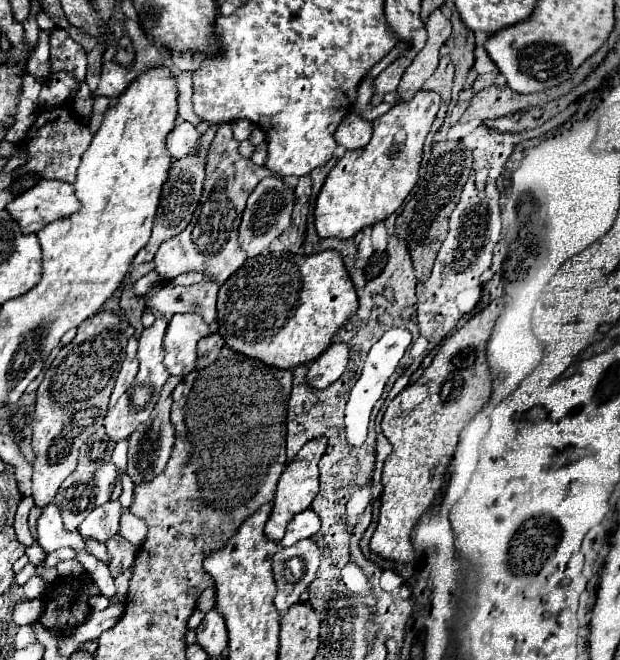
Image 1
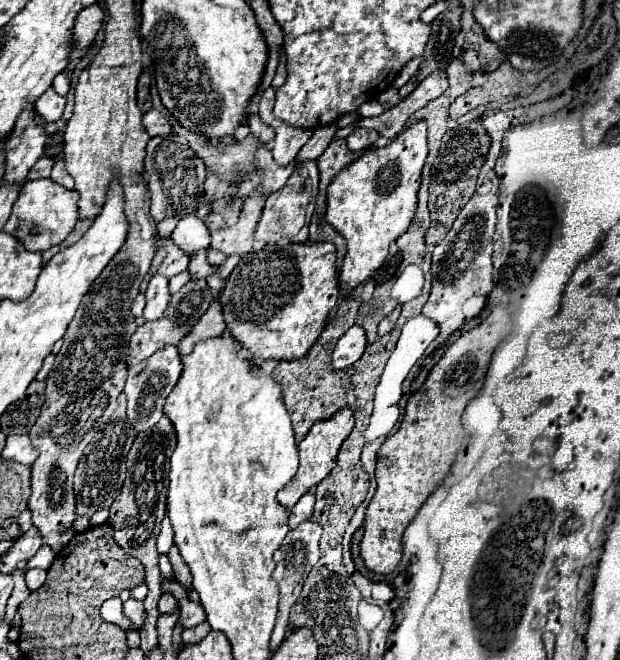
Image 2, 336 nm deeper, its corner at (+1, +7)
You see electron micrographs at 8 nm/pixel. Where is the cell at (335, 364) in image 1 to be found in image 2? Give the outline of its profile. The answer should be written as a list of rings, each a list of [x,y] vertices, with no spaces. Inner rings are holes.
[[[354,324],[352,328],[346,330],[346,334],[338,340],[334,354],[332,354],[332,366],[334,368],[348,368],[352,366],[356,360],[360,360],[360,356],[366,350],[366,332],[362,326]]]

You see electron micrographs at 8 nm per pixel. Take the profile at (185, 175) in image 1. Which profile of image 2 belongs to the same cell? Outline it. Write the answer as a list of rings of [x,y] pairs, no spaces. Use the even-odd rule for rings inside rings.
[[[168,134],[152,138],[146,148],[146,172],[150,176],[148,188],[152,194],[150,214],[156,222],[170,214],[196,214],[198,206],[204,202],[206,166],[200,158],[196,158],[196,154],[190,150],[188,142],[182,136]]]

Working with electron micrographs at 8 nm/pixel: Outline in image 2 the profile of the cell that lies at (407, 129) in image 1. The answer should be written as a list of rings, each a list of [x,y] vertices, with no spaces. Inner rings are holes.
[[[416,122],[398,134],[388,146],[362,152],[362,156],[344,168],[344,172],[340,172],[340,176],[328,186],[326,220],[346,238],[348,244],[340,268],[342,296],[350,296],[356,286],[364,284],[386,262],[390,244],[410,228],[426,154],[426,128],[424,122]]]

